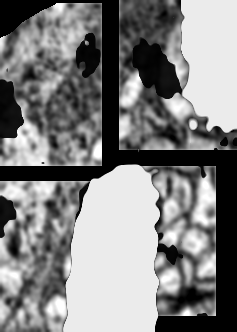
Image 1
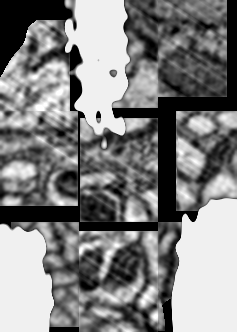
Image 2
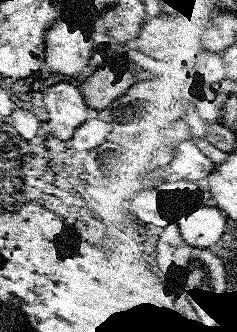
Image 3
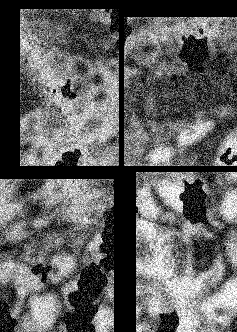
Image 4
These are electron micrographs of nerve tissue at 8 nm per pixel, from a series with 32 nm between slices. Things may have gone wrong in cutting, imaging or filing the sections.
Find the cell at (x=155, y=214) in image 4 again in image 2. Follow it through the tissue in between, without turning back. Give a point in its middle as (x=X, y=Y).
(x=135, y=216)

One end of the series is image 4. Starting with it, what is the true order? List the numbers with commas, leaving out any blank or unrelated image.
4, 1, 3, 2

